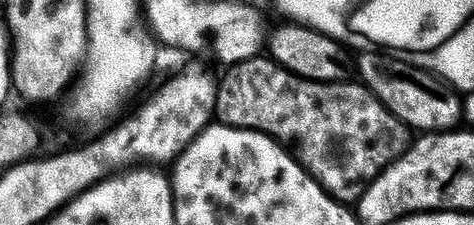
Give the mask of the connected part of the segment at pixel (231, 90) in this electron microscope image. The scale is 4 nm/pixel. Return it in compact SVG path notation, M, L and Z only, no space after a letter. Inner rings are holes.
M270 59L246 61L230 66L226 72L223 81L221 77L218 82L219 94L215 104L218 124L266 133L282 146L285 137L299 137L305 161L333 189L343 191L347 185L349 203L358 203L363 198L363 192L349 177L353 159L379 159L375 170L381 174L409 148L407 126L398 121L362 83L301 83L301 77Z

